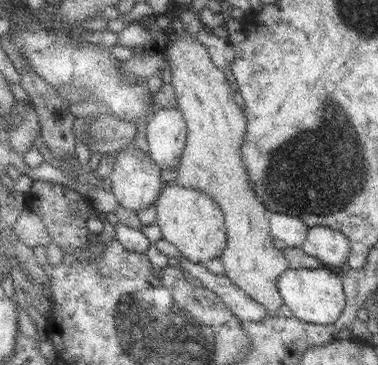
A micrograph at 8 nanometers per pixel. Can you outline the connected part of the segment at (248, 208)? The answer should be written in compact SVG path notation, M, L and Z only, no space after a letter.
M175 29L175 36L175 40L167 40L162 47L169 57L171 85L187 126L186 144L175 181L183 187L207 193L219 204L227 228L228 244L220 255L224 275L265 308L267 317L275 317L284 303L278 290L278 277L290 265L284 251L273 244L269 210L252 188L243 161L242 145L247 118L233 99L231 84L223 70L212 62L206 47L186 30Z

